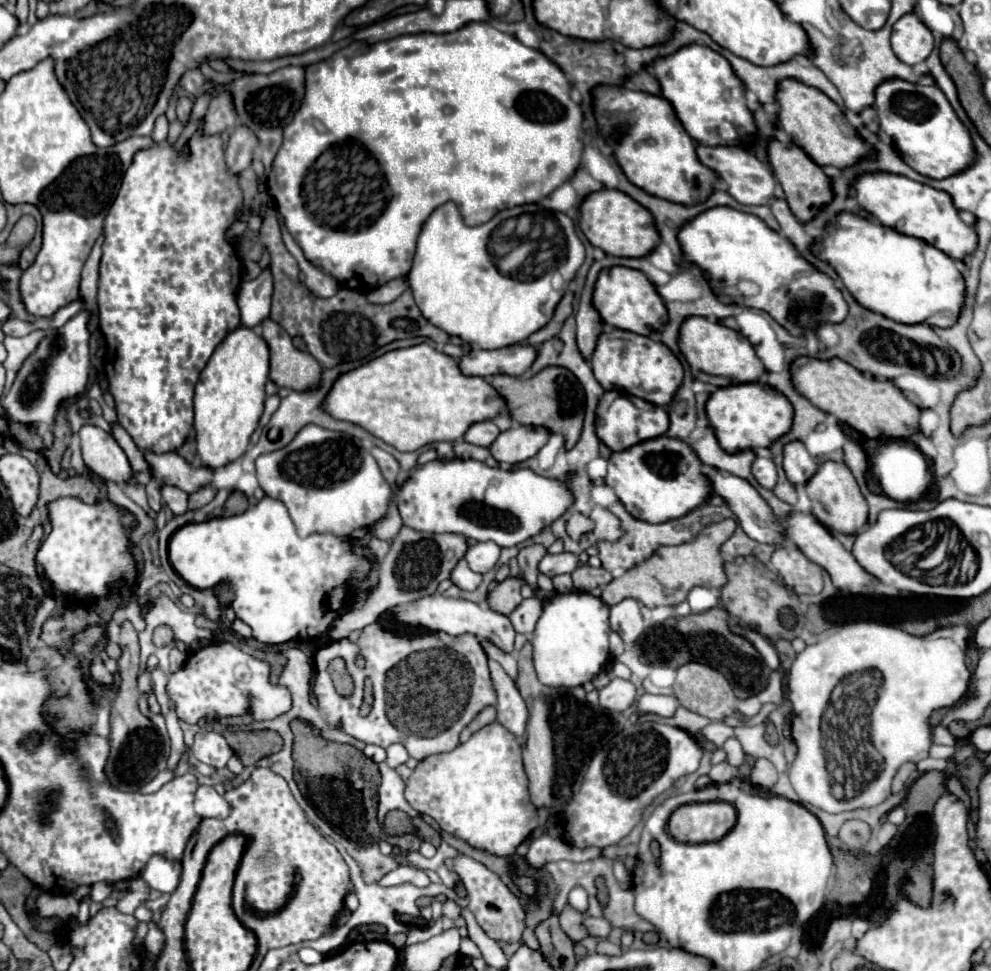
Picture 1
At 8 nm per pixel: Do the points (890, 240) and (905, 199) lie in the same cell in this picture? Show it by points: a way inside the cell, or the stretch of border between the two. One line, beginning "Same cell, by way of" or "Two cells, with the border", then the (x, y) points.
Two cells, with the border (868, 217), (879, 222), (879, 224), (894, 229), (898, 233), (926, 241), (926, 243), (933, 245), (944, 253)

